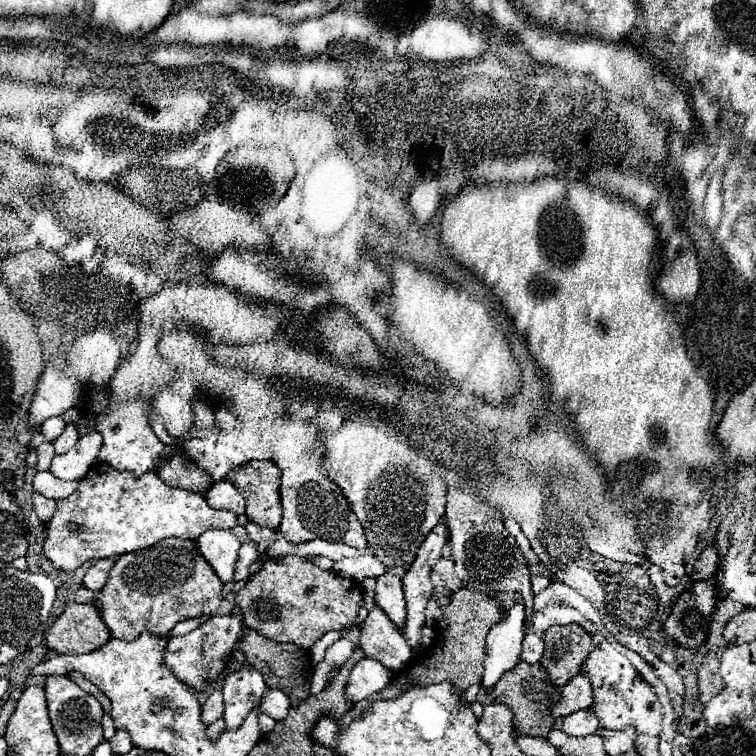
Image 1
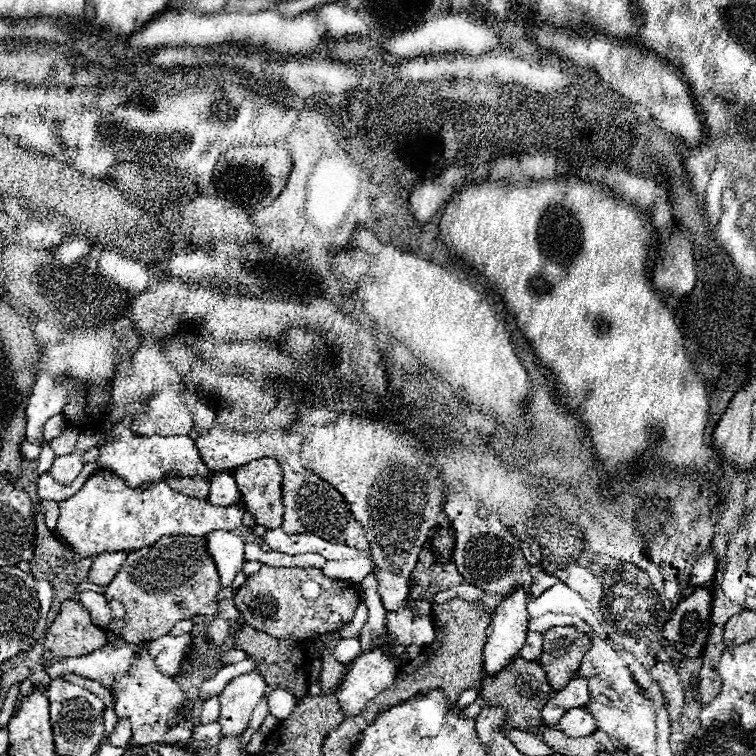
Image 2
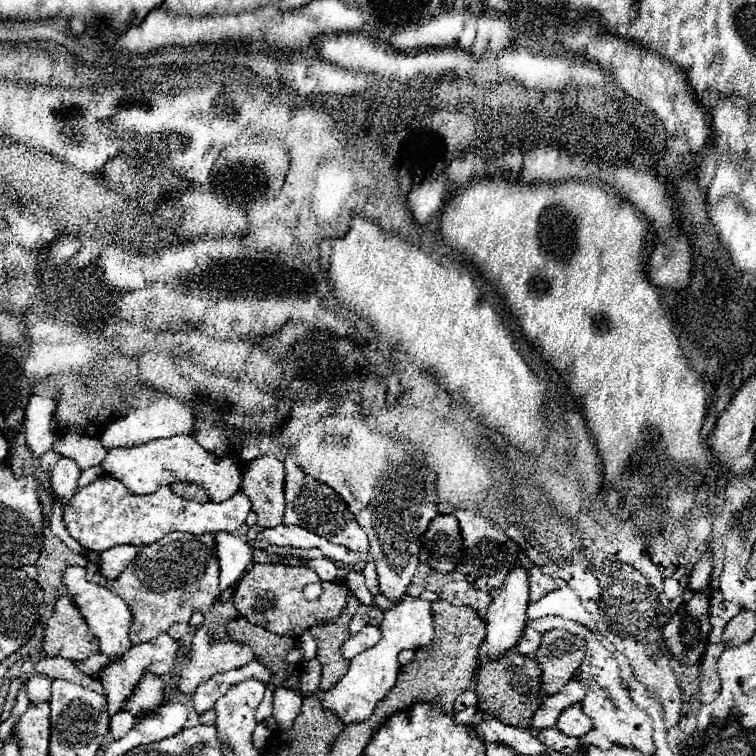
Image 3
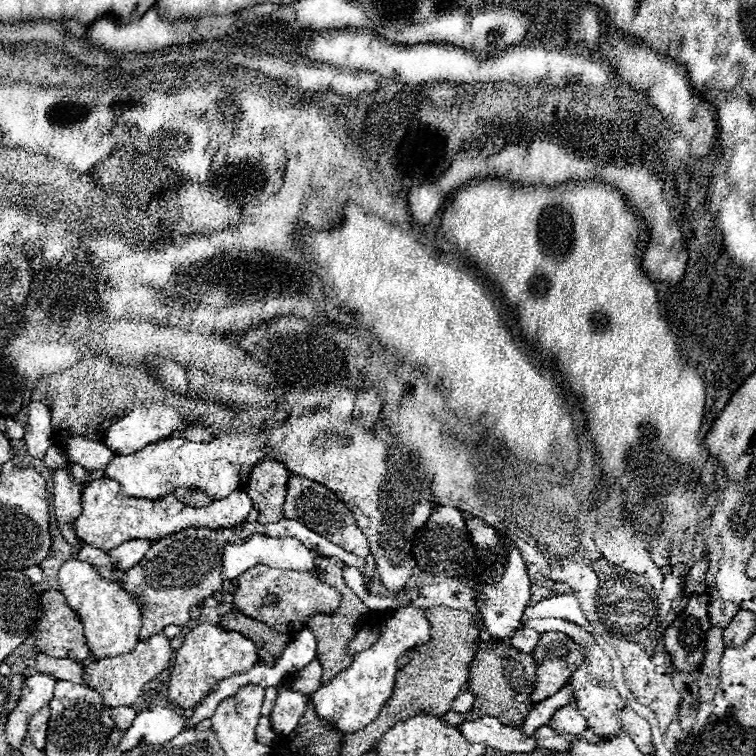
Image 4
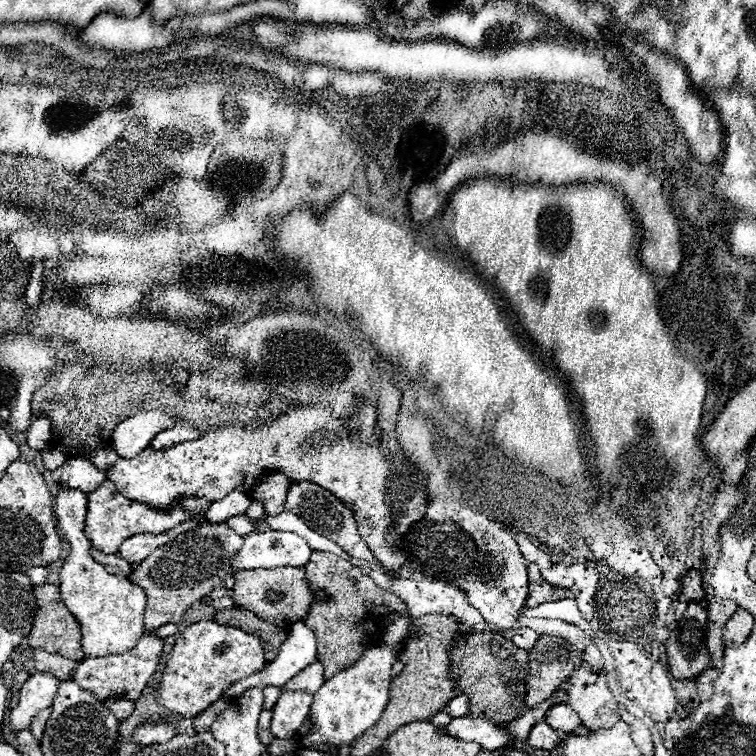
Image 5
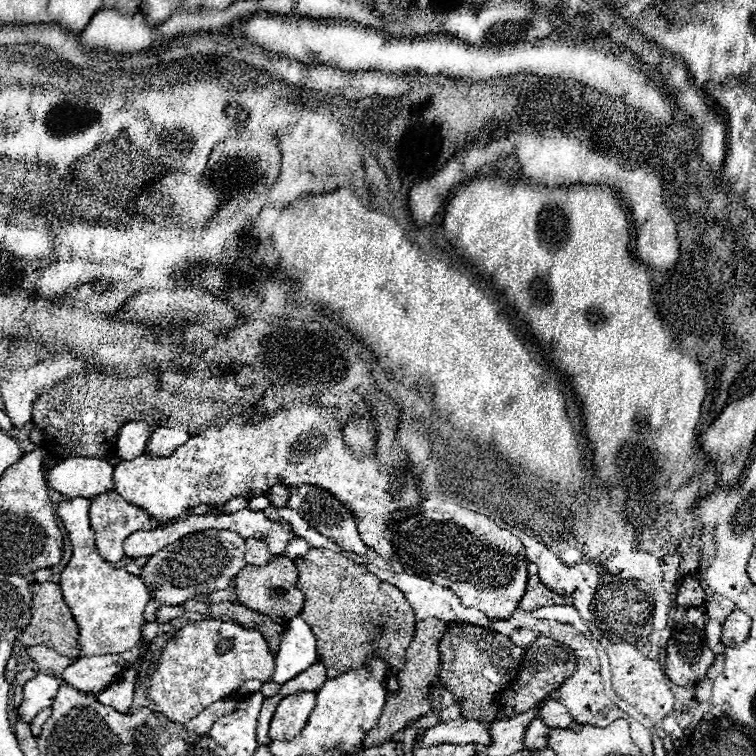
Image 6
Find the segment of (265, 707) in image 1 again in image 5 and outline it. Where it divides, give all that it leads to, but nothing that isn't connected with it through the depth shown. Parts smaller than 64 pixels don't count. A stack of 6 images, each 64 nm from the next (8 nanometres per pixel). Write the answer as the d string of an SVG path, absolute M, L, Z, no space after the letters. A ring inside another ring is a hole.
M282 692L272 710L274 738L292 738L306 720L312 700L308 692Z

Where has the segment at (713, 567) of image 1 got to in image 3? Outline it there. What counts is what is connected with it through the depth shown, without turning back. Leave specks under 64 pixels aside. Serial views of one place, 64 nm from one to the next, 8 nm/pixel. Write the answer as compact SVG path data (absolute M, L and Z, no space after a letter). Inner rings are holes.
M707 552L702 556L702 558L700 558L700 562L692 568L692 572L690 572L690 580L688 580L688 588L690 588L690 590L694 590L694 592L704 592L704 590L708 588L712 569L712 555Z

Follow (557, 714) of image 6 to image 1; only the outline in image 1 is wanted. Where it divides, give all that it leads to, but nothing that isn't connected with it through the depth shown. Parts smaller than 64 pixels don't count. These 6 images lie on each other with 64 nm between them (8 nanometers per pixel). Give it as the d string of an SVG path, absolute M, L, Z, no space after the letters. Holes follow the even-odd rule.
M580 710L580 712L564 716L558 722L558 728L562 728L562 732L572 734L572 736L590 736L590 732L598 732L600 730L600 722L592 712Z

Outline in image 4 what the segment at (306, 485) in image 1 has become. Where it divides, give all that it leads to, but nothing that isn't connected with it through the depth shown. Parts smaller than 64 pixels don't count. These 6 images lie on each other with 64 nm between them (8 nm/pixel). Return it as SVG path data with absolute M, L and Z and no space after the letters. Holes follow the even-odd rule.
M290 474L290 478L288 478L288 488L286 488L284 516L302 522L306 528L310 528L310 530L314 530L316 534L328 538L330 542L342 546L344 550L348 550L348 552L352 552L352 554L356 554L356 556L364 556L364 558L366 558L364 576L366 576L368 582L372 582L372 578L376 576L376 562L374 562L374 558L372 558L372 554L370 554L366 536L364 536L364 532L358 528L358 524L356 524L352 512L344 506L344 502L342 502L332 490L328 490L326 486L322 486L322 484L314 482L314 480L308 480L308 478L300 478L300 476Z

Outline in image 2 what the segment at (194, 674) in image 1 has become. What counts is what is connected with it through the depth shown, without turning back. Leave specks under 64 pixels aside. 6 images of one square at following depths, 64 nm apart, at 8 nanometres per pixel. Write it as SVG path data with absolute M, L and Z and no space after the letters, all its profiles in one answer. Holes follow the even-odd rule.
M162 636L148 644L150 654L156 658L158 670L168 676L178 676L182 662L190 656L194 644L186 644L184 636Z

